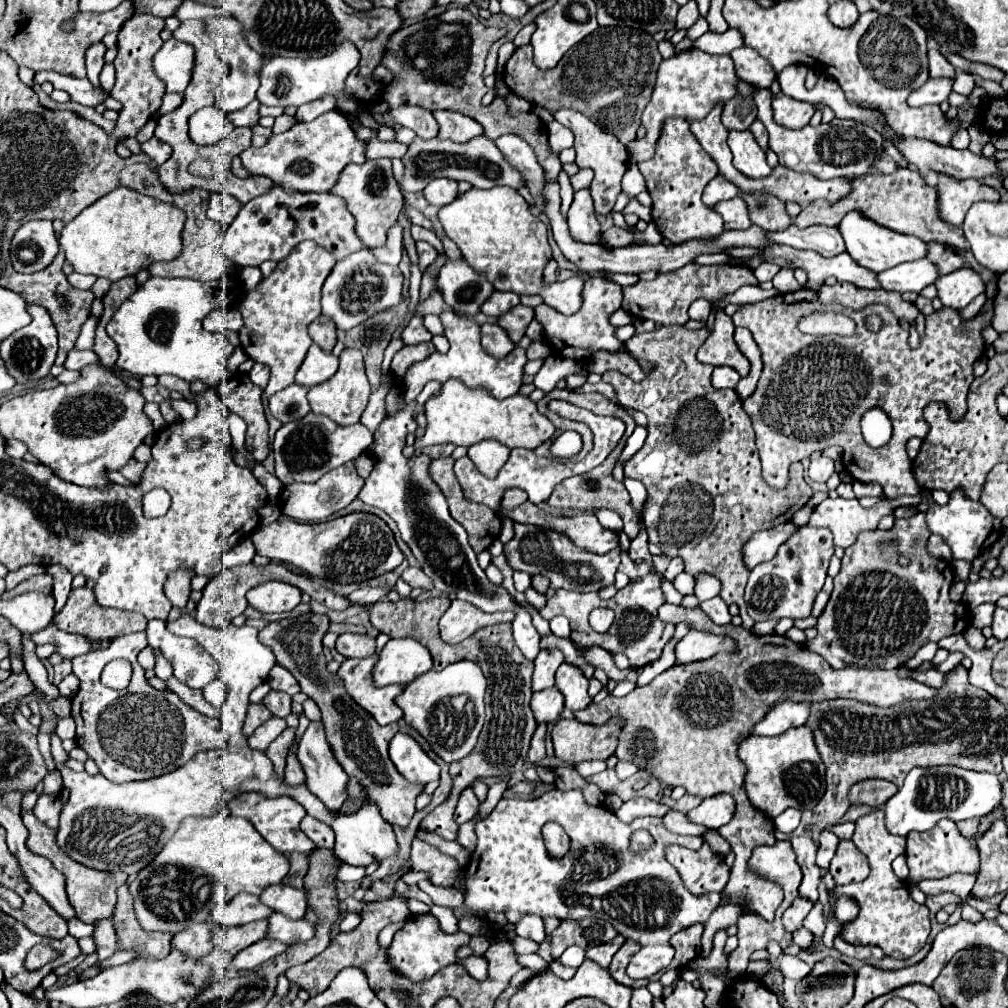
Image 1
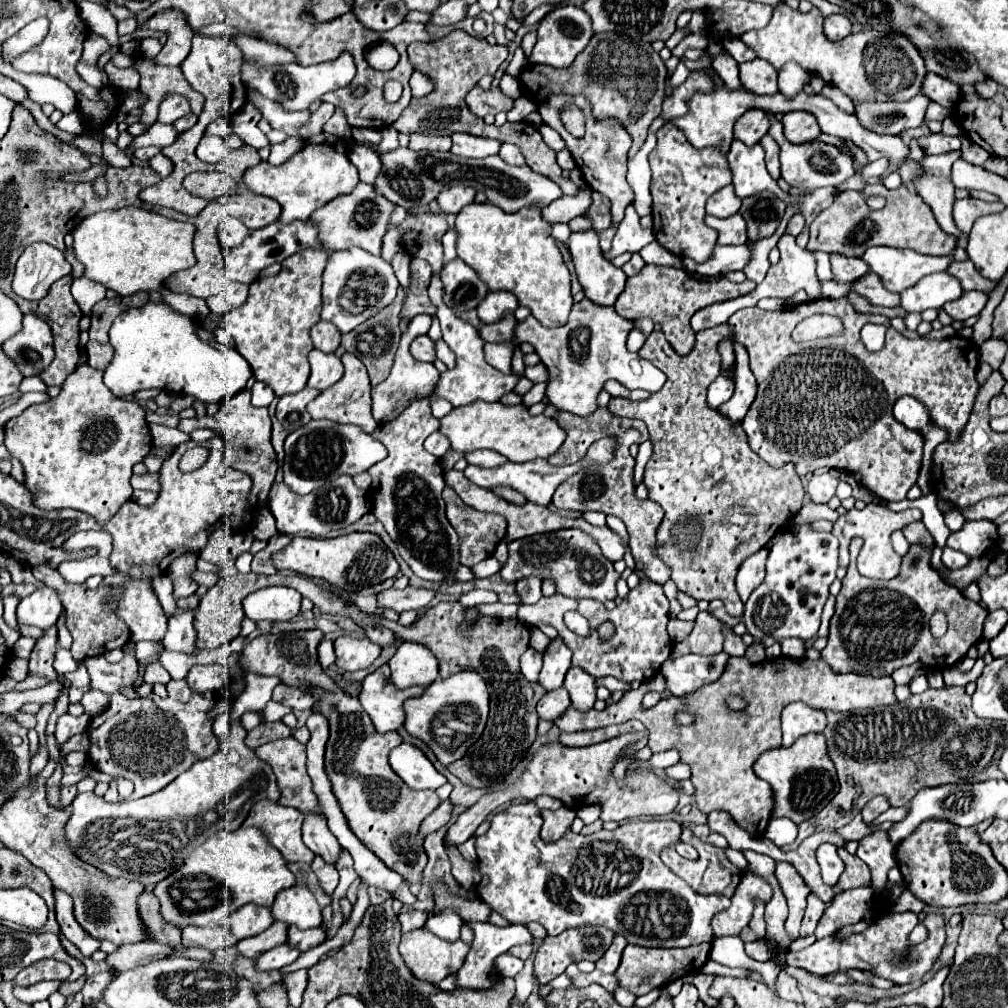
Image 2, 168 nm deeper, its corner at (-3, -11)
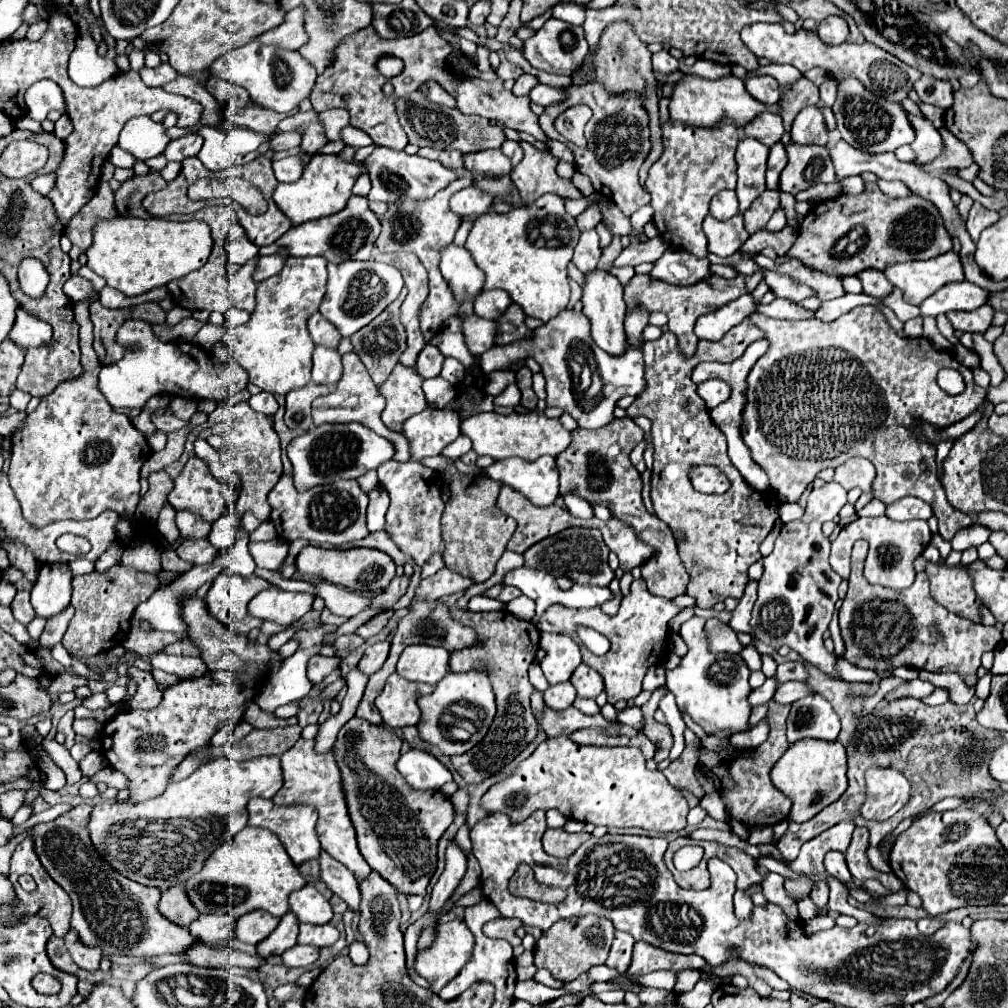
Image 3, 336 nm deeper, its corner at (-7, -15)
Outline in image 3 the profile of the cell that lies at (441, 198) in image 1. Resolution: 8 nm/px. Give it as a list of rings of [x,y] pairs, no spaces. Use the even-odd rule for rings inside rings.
[[[470,185],[462,191],[458,191],[456,195],[452,195],[450,207],[454,213],[458,213],[462,217],[480,217],[490,209],[492,201],[494,201],[492,193],[476,187],[476,185]]]

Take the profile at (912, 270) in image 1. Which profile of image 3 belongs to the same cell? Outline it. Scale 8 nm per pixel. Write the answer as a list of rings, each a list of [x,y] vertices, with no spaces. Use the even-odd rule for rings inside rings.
[[[968,281],[948,283],[948,287],[942,287],[940,291],[936,291],[936,295],[928,297],[928,301],[920,305],[920,311],[922,317],[940,315],[948,311],[974,311],[984,303],[988,303],[988,297],[990,291],[976,287]]]

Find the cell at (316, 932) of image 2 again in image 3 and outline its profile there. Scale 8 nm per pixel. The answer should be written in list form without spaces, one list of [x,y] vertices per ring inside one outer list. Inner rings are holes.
[[[300,923],[300,935],[298,935],[298,943],[300,945],[314,945],[314,947],[328,947],[332,943],[336,943],[340,937],[338,929],[330,923],[326,925],[308,925],[308,923]]]

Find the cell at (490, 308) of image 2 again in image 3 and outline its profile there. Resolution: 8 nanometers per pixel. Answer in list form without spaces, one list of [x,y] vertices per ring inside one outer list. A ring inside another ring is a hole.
[[[490,289],[490,291],[480,291],[480,295],[474,299],[474,313],[484,317],[484,319],[498,319],[504,309],[512,301],[508,299],[508,293],[502,289]]]

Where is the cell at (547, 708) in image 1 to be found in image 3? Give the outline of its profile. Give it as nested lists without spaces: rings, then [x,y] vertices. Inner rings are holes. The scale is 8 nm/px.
[[[570,681],[566,683],[558,683],[558,685],[550,685],[546,691],[544,691],[544,703],[556,711],[560,709],[566,709],[574,703],[576,699],[576,689]]]

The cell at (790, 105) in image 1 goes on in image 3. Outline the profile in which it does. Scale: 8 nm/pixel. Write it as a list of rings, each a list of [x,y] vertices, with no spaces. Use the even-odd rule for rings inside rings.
[[[818,107],[802,109],[792,123],[792,141],[798,145],[826,145],[828,131]]]

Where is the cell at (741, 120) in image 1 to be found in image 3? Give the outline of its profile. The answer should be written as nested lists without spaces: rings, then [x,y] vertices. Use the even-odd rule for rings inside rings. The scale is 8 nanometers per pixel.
[[[760,113],[756,119],[752,119],[750,123],[744,125],[744,135],[758,139],[760,143],[772,147],[774,143],[778,143],[784,135],[784,127],[782,127],[782,119],[778,113]]]

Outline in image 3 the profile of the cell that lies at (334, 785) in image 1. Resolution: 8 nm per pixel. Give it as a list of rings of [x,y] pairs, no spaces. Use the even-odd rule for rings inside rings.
[[[322,853],[320,855],[320,879],[332,889],[334,895],[346,901],[348,909],[352,909],[354,913],[360,913],[358,883],[352,871],[348,871],[348,867],[344,867],[342,863],[336,863],[336,859],[328,859],[328,855]]]

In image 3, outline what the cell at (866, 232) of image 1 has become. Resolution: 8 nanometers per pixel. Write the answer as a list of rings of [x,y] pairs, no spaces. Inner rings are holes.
[[[954,251],[928,261],[892,265],[888,267],[888,271],[884,271],[884,275],[894,287],[902,289],[904,299],[912,305],[920,305],[924,299],[928,299],[948,283],[964,281],[962,263],[958,253]]]

